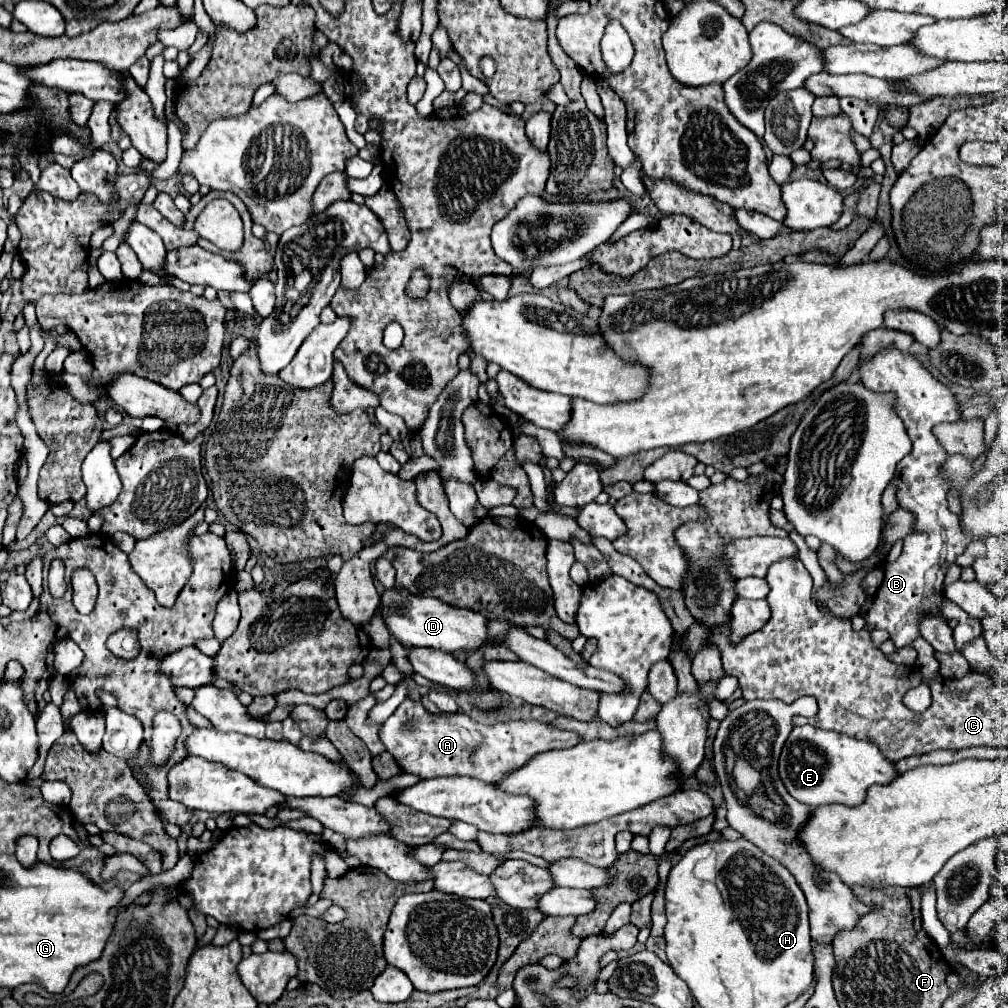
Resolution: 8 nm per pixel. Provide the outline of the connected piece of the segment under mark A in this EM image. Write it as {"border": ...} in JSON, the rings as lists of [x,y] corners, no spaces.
{"border":[[[405,698],[383,724],[381,740],[385,748],[395,756],[403,772],[421,778],[473,776],[485,782],[503,780],[541,752],[555,748],[573,748],[575,744],[583,742],[577,732],[559,730],[553,724],[539,720],[499,722],[493,726],[485,726],[465,714],[433,716],[423,708],[421,702],[413,702],[409,698]]]}

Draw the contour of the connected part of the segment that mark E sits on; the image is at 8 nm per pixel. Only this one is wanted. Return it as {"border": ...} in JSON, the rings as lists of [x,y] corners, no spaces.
{"border":[[[795,726],[779,758],[779,776],[787,792],[811,808],[819,808],[823,804],[859,806],[863,804],[869,786],[891,784],[897,778],[897,770],[881,756],[879,748],[867,740],[863,742],[845,734],[819,730],[815,726]]]}

